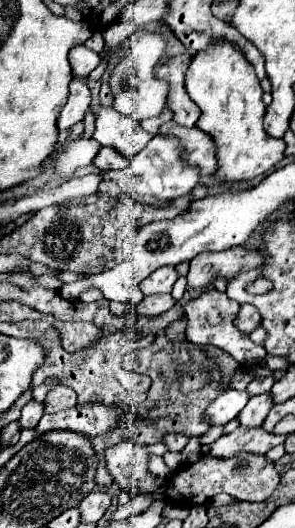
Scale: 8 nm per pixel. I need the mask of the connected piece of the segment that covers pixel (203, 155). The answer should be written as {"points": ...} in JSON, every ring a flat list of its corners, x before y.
{"points":[[168,121,160,127,160,133,178,135,178,139,182,139,182,147,186,149,186,161,202,167,202,175,212,175,218,169,216,147,214,147,216,143,202,129,198,127,186,129,186,127,178,127,174,121]]}

